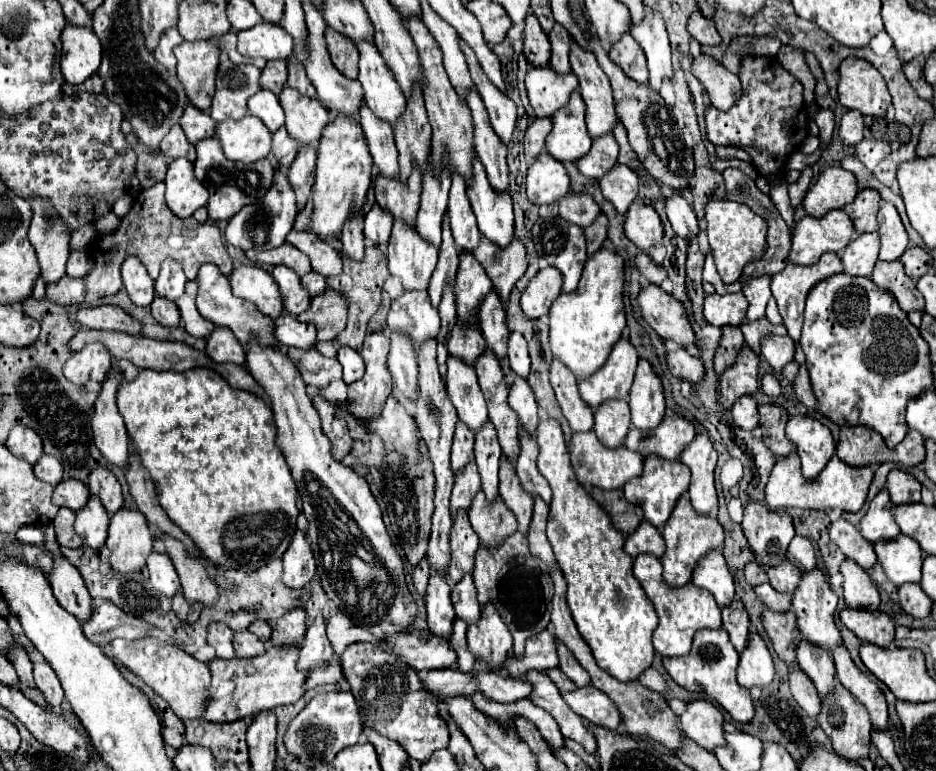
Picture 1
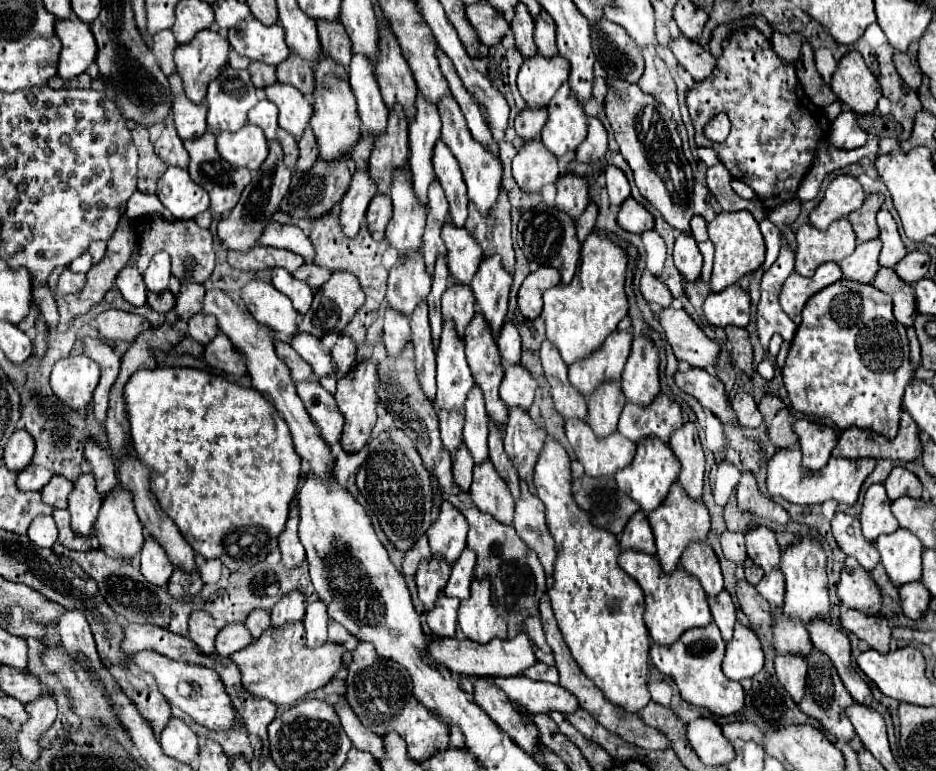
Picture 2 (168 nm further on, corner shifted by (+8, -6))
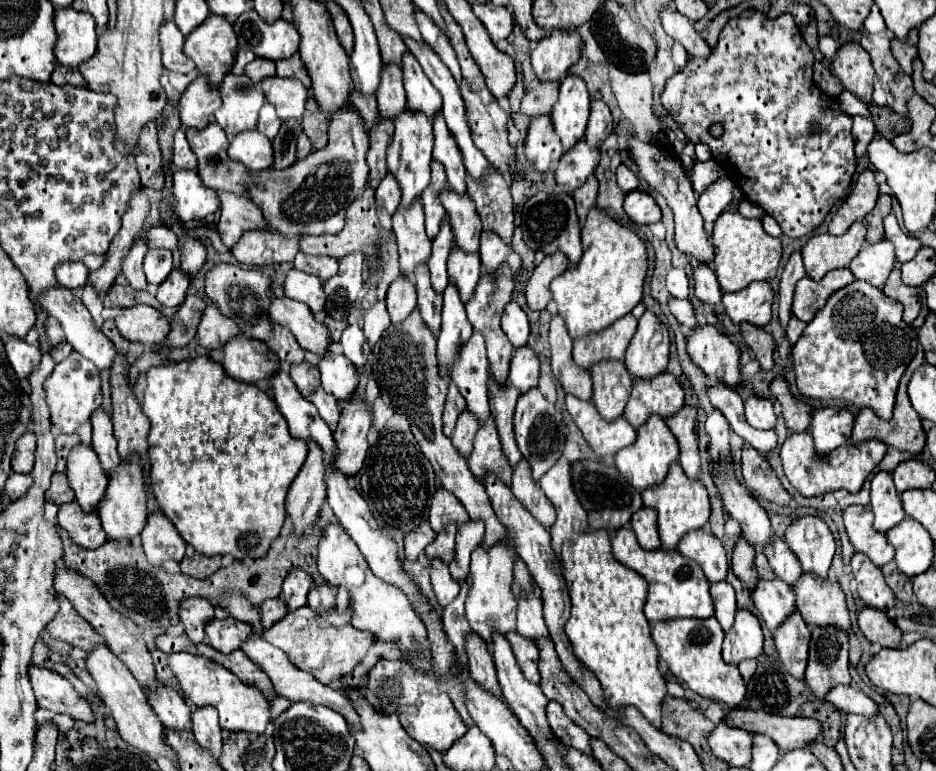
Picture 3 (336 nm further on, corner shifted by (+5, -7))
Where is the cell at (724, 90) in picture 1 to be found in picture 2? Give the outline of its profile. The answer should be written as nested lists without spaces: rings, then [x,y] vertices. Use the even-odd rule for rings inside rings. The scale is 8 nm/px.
[[[678,36],[678,38],[672,38],[668,46],[678,58],[678,62],[692,74],[694,80],[704,80],[714,70],[716,58],[708,50],[704,50],[696,40]]]

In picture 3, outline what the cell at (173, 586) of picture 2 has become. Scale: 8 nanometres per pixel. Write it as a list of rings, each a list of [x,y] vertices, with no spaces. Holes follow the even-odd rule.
[[[195,553],[191,557],[185,557],[179,565],[181,565],[181,573],[185,573],[187,577],[207,579],[219,569],[219,561],[221,561],[219,555],[217,557],[207,557],[207,555]]]

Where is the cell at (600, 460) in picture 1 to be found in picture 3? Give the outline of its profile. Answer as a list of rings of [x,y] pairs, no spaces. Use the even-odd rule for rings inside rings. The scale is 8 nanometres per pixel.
[[[567,397],[565,405],[595,455],[599,457],[615,455],[617,451],[635,443],[637,435],[633,427],[625,423],[625,419],[617,419],[617,423],[605,423],[597,415],[597,409],[593,407],[591,401],[579,401]]]

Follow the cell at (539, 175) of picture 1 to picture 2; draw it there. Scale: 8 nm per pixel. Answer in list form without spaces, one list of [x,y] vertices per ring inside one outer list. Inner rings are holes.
[[[540,140],[526,142],[512,160],[512,174],[526,192],[538,192],[542,186],[558,180],[558,162]]]

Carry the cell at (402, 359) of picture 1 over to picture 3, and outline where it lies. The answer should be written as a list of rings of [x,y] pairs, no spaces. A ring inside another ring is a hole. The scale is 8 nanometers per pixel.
[[[399,275],[389,285],[385,303],[387,303],[387,311],[389,311],[393,325],[399,325],[401,321],[405,321],[413,313],[415,303],[417,303],[417,293],[415,293],[413,283],[409,279],[401,279]]]

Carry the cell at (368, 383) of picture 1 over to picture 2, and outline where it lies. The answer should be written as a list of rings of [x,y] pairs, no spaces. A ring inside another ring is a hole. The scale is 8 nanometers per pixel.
[[[360,362],[356,364],[356,368],[346,374],[344,378],[338,380],[338,392],[336,392],[336,404],[344,416],[344,430],[342,430],[342,438],[340,438],[340,446],[348,452],[354,454],[358,450],[362,450],[370,438],[370,432],[376,424],[376,404],[378,404],[378,394],[376,394],[376,386],[378,386],[378,376],[376,376],[376,366],[370,362]]]

